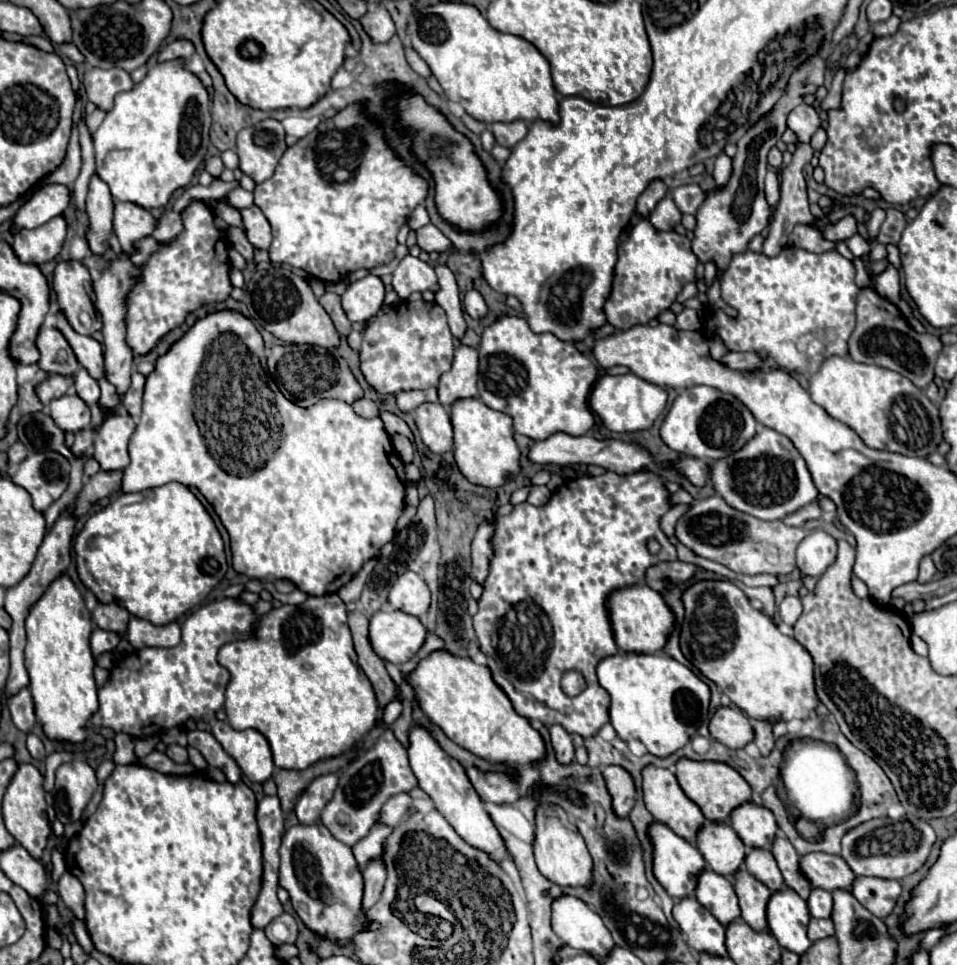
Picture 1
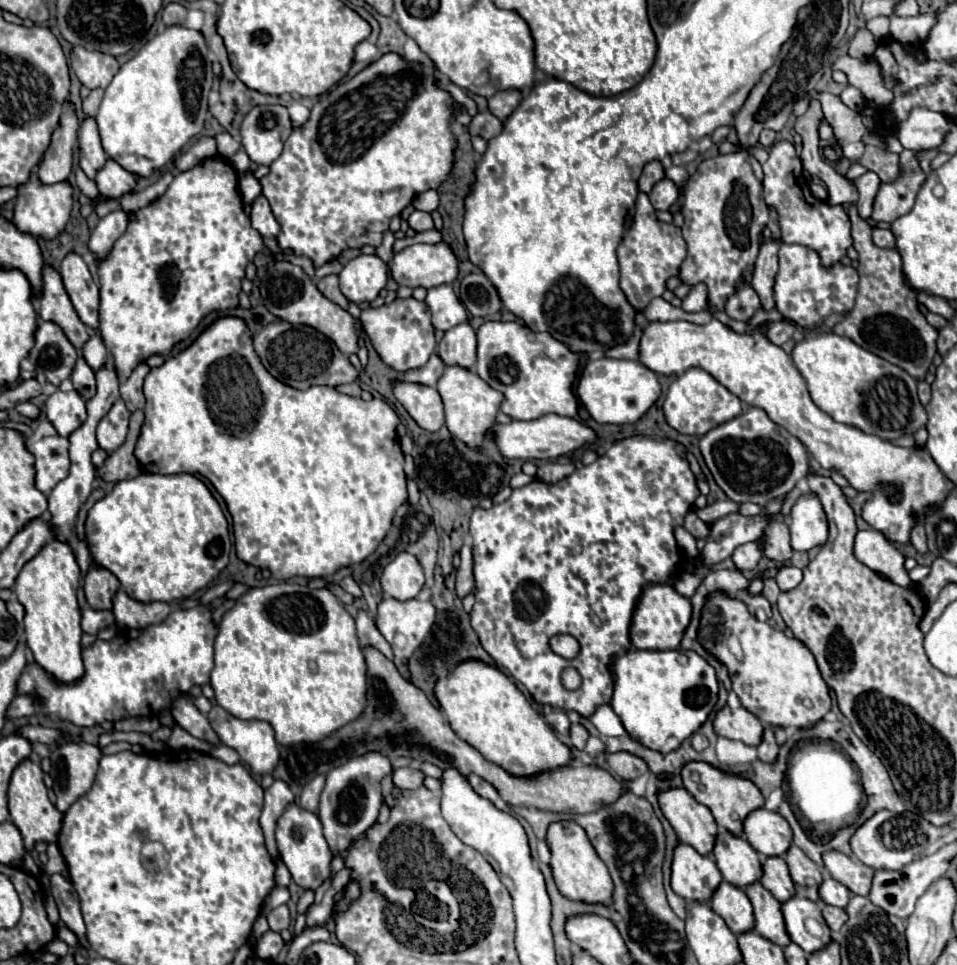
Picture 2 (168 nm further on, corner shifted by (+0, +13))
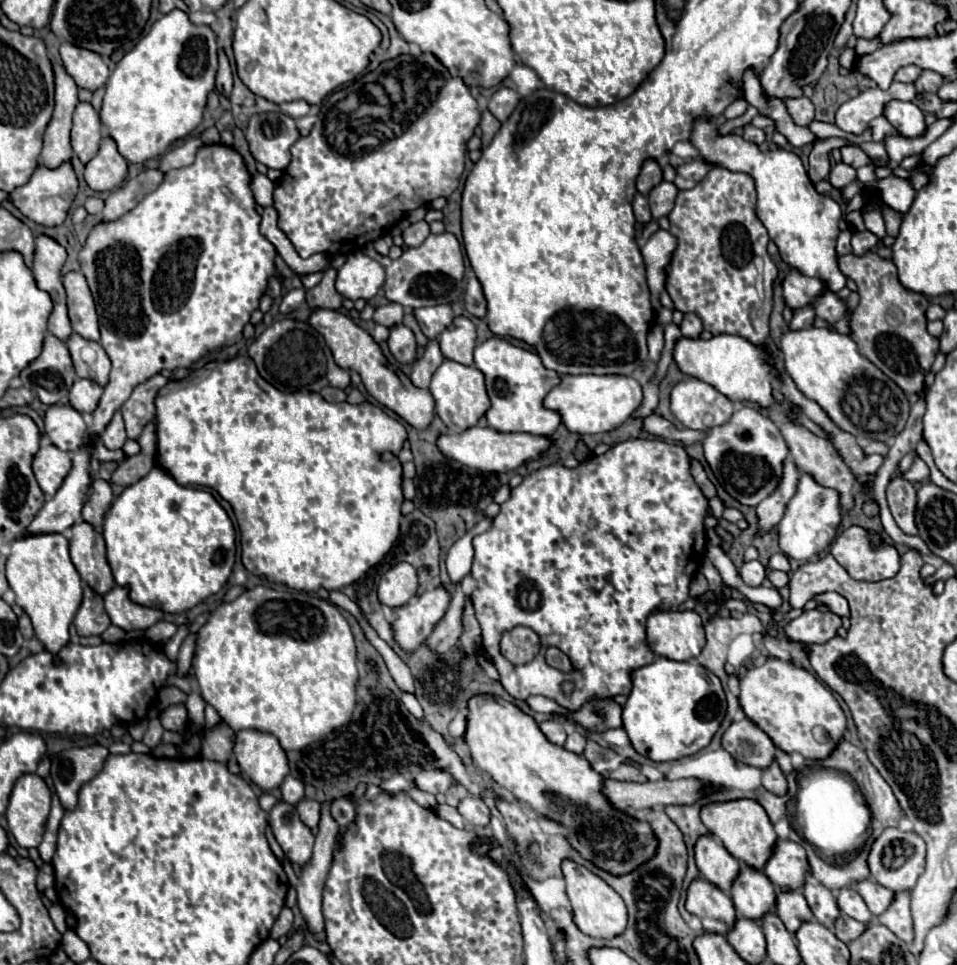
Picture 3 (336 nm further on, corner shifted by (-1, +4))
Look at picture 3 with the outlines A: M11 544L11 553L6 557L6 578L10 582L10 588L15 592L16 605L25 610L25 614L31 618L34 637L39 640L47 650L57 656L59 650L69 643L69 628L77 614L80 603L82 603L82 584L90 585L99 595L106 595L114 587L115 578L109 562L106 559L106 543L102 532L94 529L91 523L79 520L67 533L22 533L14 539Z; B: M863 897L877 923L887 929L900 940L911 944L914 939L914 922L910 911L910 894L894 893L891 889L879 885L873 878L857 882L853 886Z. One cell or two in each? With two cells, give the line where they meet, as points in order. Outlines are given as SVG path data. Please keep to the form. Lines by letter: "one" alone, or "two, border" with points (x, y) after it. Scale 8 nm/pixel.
A: two, border (67, 533), (67, 547), (70, 560), (83, 582)
B: two, border (896, 893), (890, 906), (875, 917)

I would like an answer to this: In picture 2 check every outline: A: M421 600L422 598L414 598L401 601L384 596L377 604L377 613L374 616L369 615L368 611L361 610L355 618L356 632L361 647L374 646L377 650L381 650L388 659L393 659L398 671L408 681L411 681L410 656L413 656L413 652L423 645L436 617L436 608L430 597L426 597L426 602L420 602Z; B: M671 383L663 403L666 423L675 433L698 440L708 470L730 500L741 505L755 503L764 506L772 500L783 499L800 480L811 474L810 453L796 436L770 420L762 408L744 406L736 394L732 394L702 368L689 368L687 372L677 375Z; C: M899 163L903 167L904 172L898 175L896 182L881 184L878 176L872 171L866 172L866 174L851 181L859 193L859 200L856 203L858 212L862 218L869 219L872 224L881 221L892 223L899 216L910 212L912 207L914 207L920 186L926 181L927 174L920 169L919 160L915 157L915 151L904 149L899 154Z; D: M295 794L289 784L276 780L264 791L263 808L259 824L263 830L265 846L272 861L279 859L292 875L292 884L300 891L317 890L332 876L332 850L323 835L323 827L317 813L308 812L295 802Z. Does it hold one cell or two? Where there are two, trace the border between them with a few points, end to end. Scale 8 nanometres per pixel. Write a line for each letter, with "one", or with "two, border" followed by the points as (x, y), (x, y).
A: two, border (374, 616), (375, 626), (388, 642), (393, 658)
B: two, border (744, 406), (740, 415), (715, 426), (697, 439)
C: two, border (881, 184), (872, 203), (870, 219)
D: two, border (295, 802), (291, 803), (277, 818), (274, 840), (279, 858)

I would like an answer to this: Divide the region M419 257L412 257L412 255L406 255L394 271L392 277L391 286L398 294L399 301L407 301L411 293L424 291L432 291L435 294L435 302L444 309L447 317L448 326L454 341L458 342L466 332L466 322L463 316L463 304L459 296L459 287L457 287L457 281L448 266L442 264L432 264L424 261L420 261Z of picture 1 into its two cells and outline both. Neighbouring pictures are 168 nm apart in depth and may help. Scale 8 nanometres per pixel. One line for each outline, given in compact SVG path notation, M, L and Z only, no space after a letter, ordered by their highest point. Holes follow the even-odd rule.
M406 255L394 271L391 286L398 294L399 301L407 301L411 293L440 290L434 264L420 261L419 257Z
M434 264L434 270L440 285L440 290L435 294L435 302L444 309L450 332L454 341L458 342L464 336L467 325L463 316L463 304L460 300L457 281L446 264Z

